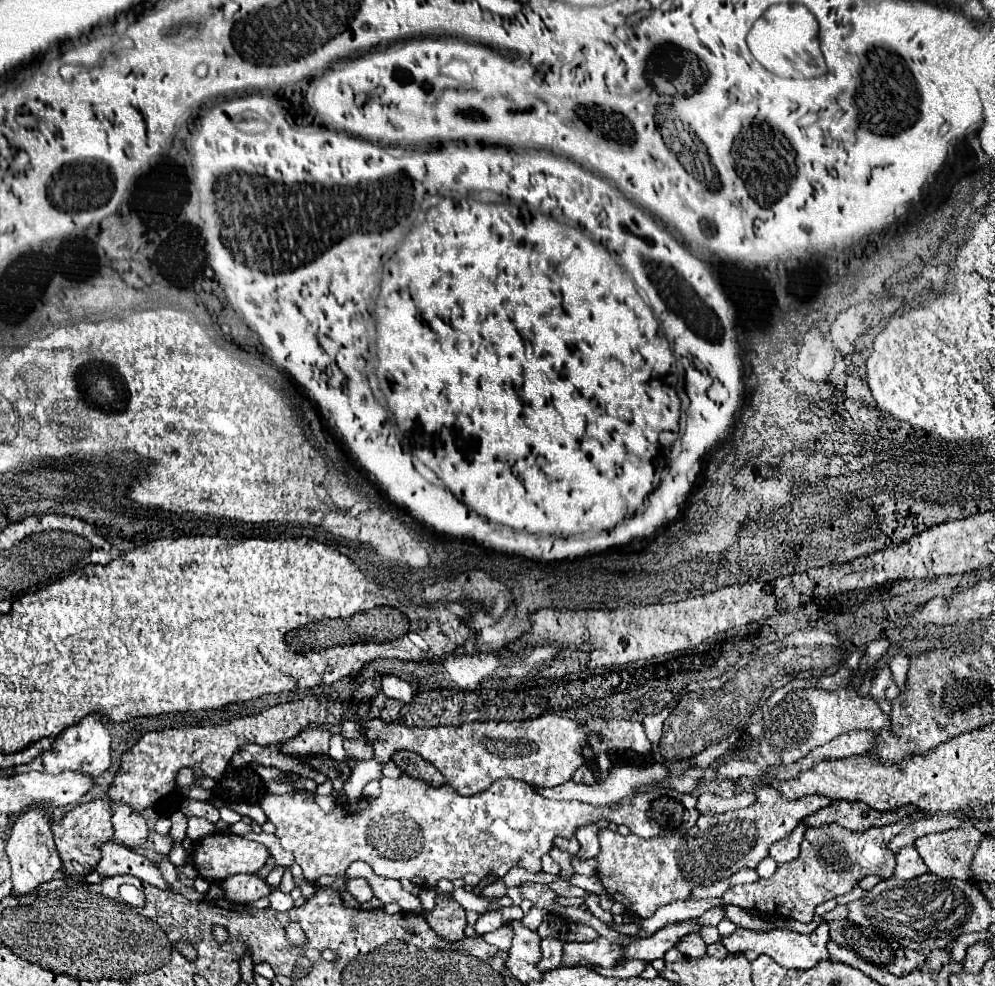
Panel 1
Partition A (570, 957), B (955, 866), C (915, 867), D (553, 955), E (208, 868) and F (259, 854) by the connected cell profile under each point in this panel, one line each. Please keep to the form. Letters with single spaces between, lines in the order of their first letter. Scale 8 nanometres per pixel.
A
B
C
D
E F

